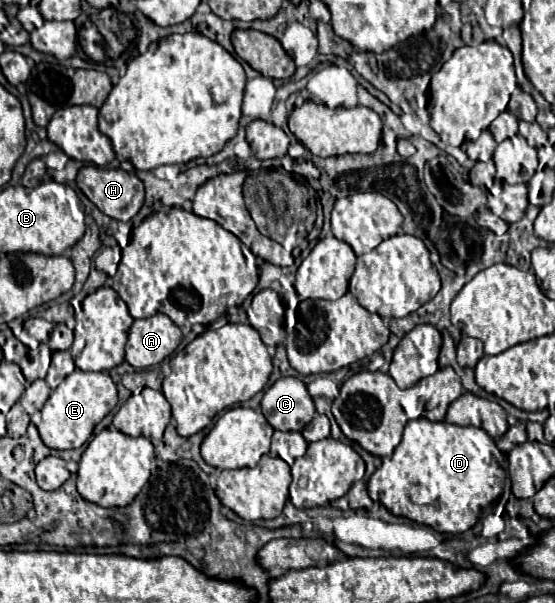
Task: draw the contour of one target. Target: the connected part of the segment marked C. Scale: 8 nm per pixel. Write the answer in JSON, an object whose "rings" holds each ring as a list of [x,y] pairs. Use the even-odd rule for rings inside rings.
{"rings":[[[279,378],[261,400],[261,410],[275,430],[303,430],[315,416],[315,404],[307,386],[295,378]]]}

